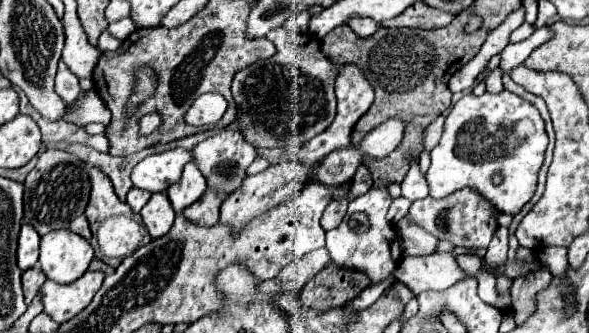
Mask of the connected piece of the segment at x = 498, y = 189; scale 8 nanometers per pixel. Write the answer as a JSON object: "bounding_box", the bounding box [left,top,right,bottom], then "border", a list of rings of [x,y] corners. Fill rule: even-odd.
{"bounding_box":[427,90,547,216],"border":[[[507,90],[499,94],[465,94],[457,104],[451,106],[445,126],[443,126],[443,136],[439,144],[431,150],[431,166],[427,170],[427,182],[431,186],[431,196],[433,198],[445,198],[457,190],[471,188],[477,190],[483,198],[487,198],[499,212],[515,216],[535,194],[537,190],[537,174],[543,164],[543,156],[547,150],[547,134],[545,134],[545,124],[543,118],[539,116],[537,108],[529,104],[527,100],[519,98],[517,94],[511,94]],[[493,172],[499,172],[503,176],[503,184],[495,186],[491,182]]]}

